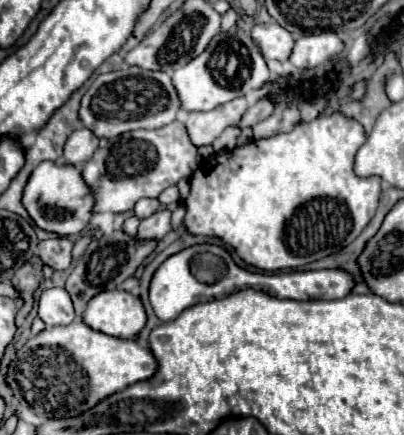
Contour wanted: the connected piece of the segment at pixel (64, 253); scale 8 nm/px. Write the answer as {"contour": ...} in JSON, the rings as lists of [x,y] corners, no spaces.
{"contour":[[[50,238],[38,244],[38,252],[44,264],[52,266],[54,270],[66,270],[72,260],[72,246],[74,244],[68,238]]]}

